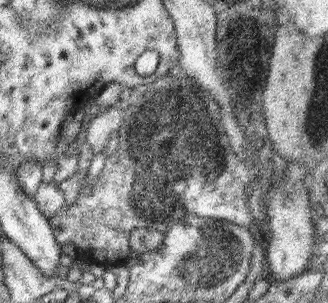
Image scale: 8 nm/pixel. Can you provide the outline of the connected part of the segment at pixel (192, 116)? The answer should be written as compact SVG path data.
M182 72L179 75L180 77L178 77L178 75L159 77L148 84L146 91L142 91L142 89L136 86L132 88L132 91L128 91L128 95L120 95L119 101L116 102L114 106L127 107L129 112L125 117L122 127L119 129L120 133L118 139L116 139L116 153L105 159L104 169L98 177L97 182L94 182L87 190L82 186L73 203L69 206L65 203L56 215L48 219L54 234L54 239L56 239L60 245L70 243L70 245L74 245L78 254L84 259L95 262L96 264L111 266L128 262L128 253L131 251L129 247L129 233L136 228L152 228L165 234L171 228L171 225L184 221L185 216L189 213L202 218L224 220L239 226L248 227L252 223L250 208L248 208L246 204L246 190L251 181L252 169L233 153L233 149L228 143L228 137L226 137L224 129L222 129L222 123L220 123L220 107L216 105L216 101L214 101L204 89L200 89L192 79L188 79L188 74Z

